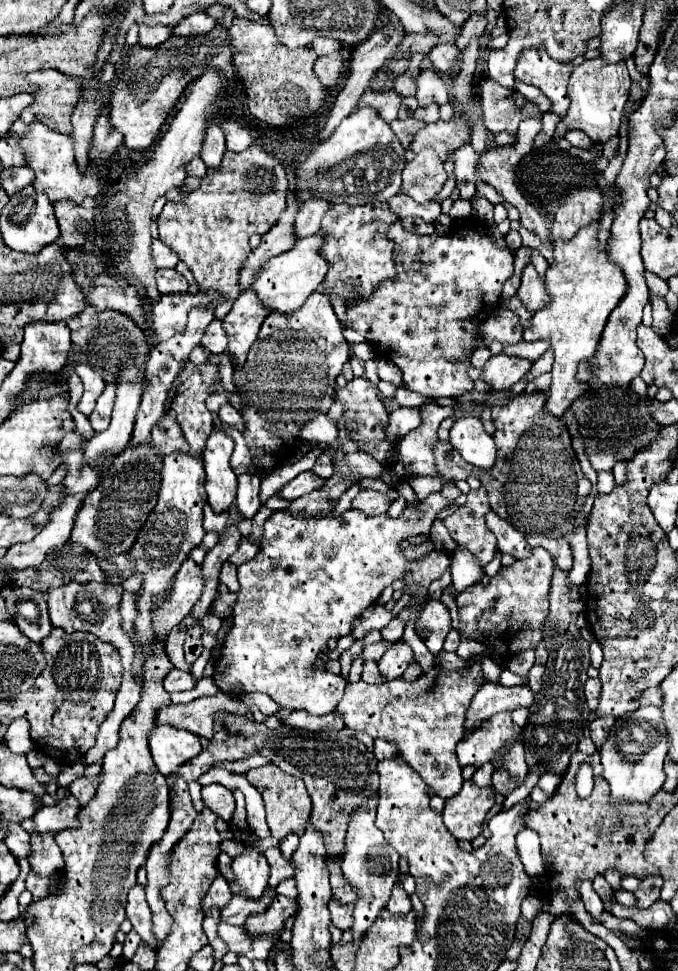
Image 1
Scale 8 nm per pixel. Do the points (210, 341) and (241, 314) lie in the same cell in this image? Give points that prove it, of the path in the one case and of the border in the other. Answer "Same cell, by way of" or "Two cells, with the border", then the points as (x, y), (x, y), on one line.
Two cells, with the border (223, 321), (224, 329), (229, 339), (226, 352)

